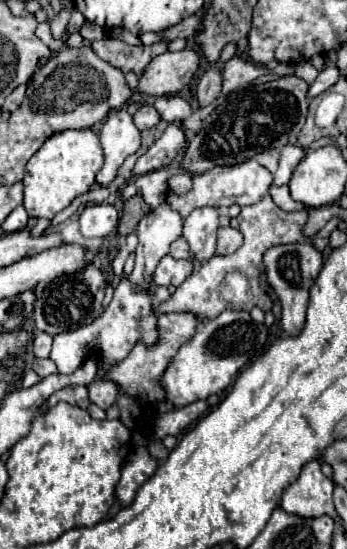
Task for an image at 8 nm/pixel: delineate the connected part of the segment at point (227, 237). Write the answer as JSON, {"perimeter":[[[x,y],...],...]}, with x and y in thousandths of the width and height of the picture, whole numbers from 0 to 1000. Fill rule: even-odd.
{"perimeter":[[[666,412],[625,419],[625,466],[660,466],[700,444],[700,430],[689,419]]]}

